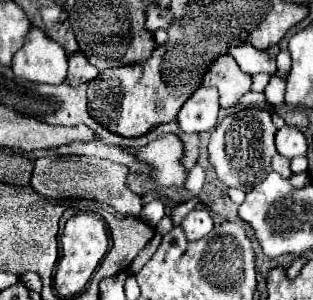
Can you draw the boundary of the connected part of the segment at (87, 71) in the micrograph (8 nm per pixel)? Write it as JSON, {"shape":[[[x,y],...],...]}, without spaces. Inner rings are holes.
{"shape":[[[73,52],[73,54],[69,56],[67,82],[69,82],[71,86],[79,86],[79,84],[83,84],[83,82],[89,82],[89,80],[93,80],[97,74],[99,74],[99,70],[97,70],[93,64],[89,64],[89,60],[85,58],[83,52]]]}

